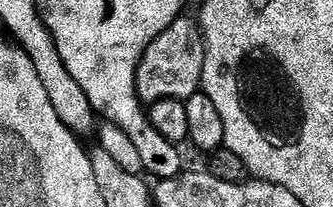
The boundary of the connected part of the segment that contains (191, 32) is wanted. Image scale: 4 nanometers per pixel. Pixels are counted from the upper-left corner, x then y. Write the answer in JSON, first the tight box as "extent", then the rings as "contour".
{"extent":[137,16,205,104],"contour":[[[189,16],[176,18],[143,52],[137,66],[137,95],[145,104],[168,98],[189,98],[201,90],[204,59],[205,40],[200,25]]]}

